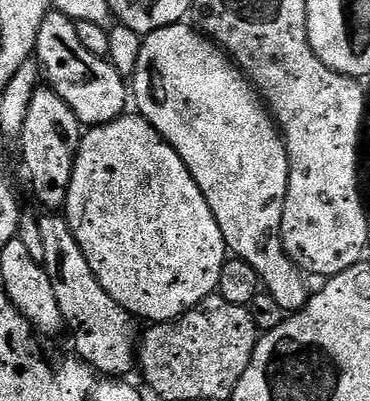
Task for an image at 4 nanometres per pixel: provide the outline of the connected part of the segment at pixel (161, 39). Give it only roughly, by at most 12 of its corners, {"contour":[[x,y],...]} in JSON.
{"contour":[[188,22],[144,36],[131,99],[279,309],[285,140]]}

